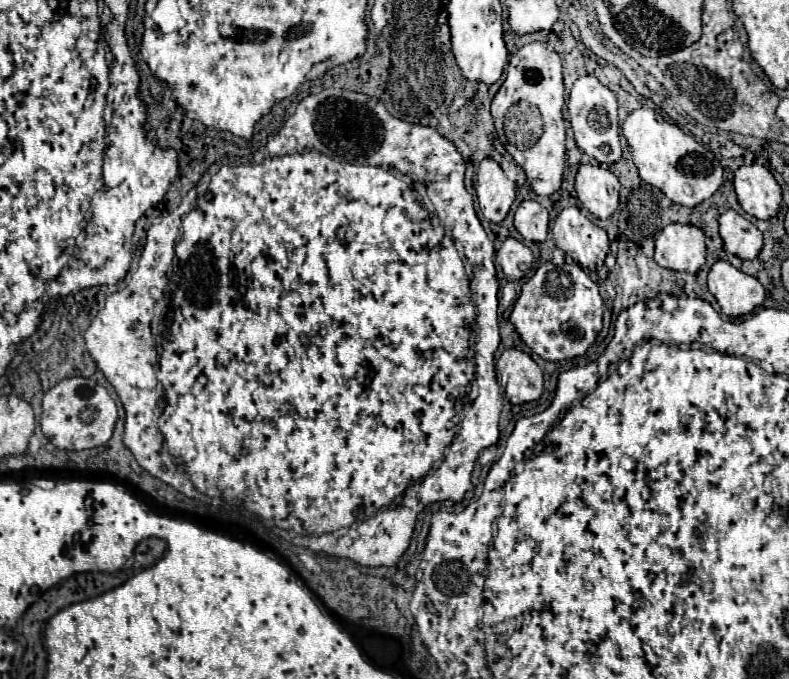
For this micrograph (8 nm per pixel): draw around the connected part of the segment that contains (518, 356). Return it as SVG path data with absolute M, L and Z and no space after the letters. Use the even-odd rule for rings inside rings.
M505 349L501 353L497 375L507 401L513 405L537 401L543 393L541 367L519 349Z

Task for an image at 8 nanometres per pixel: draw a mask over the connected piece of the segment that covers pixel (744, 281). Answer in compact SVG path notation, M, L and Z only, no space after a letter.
M717 261L717 263L711 267L709 277L707 277L707 287L709 287L709 291L713 293L713 297L715 297L717 303L719 303L721 311L723 311L727 317L747 315L747 313L751 313L757 305L761 305L763 299L765 299L765 289L763 289L763 285L761 285L755 277L751 277L751 275L747 275L747 273L743 273L743 271L739 271L739 269L735 269L729 261Z

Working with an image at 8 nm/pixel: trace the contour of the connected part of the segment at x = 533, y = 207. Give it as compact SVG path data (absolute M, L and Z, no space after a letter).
M527 199L515 211L515 227L527 241L543 241L549 229L549 213L543 205Z

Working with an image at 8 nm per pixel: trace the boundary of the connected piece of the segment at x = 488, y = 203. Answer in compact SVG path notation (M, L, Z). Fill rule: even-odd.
M483 159L477 171L475 193L485 219L491 223L501 223L515 201L515 183L505 177L499 163L493 159Z

